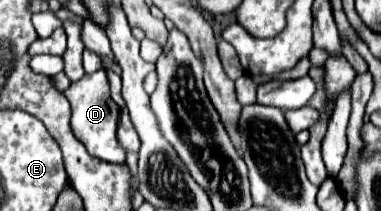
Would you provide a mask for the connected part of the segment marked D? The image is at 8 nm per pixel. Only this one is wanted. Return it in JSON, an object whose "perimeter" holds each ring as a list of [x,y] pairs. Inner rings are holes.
{"perimeter":[[[102,68],[99,72],[83,76],[79,82],[73,82],[65,92],[65,96],[71,102],[71,110],[73,110],[71,128],[75,136],[85,144],[87,152],[111,164],[124,163],[125,151],[121,150],[121,146],[117,144],[117,122],[121,109],[111,99],[106,70]]]}

